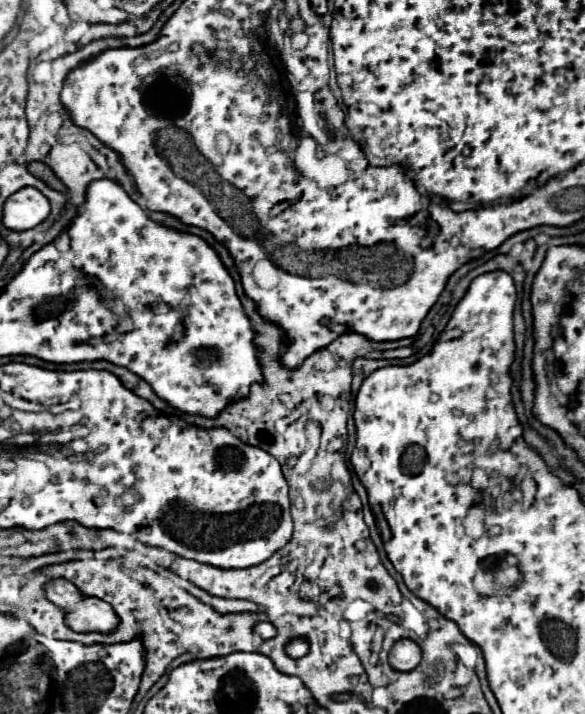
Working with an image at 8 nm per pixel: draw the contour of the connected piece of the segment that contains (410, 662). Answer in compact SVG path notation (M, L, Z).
M398 640L390 650L390 666L398 672L410 672L420 664L422 652L414 640Z

